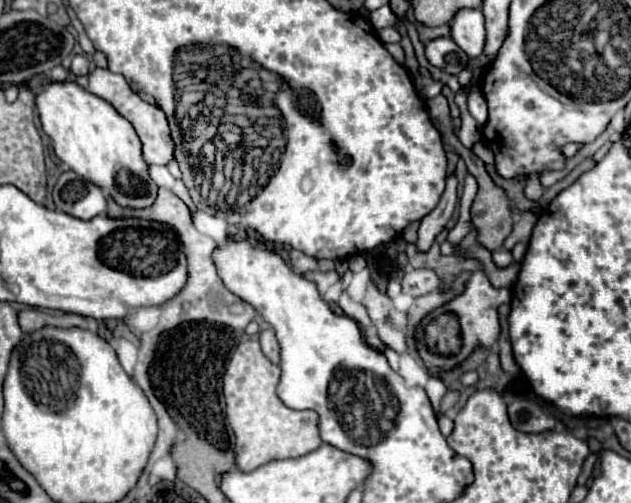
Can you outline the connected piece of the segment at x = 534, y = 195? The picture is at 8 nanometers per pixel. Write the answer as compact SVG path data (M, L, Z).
M541 172L530 174L528 180L526 180L526 188L524 188L524 190L526 190L526 196L528 196L530 200L540 200L540 196L542 196L542 192L544 192L538 174L541 174Z

